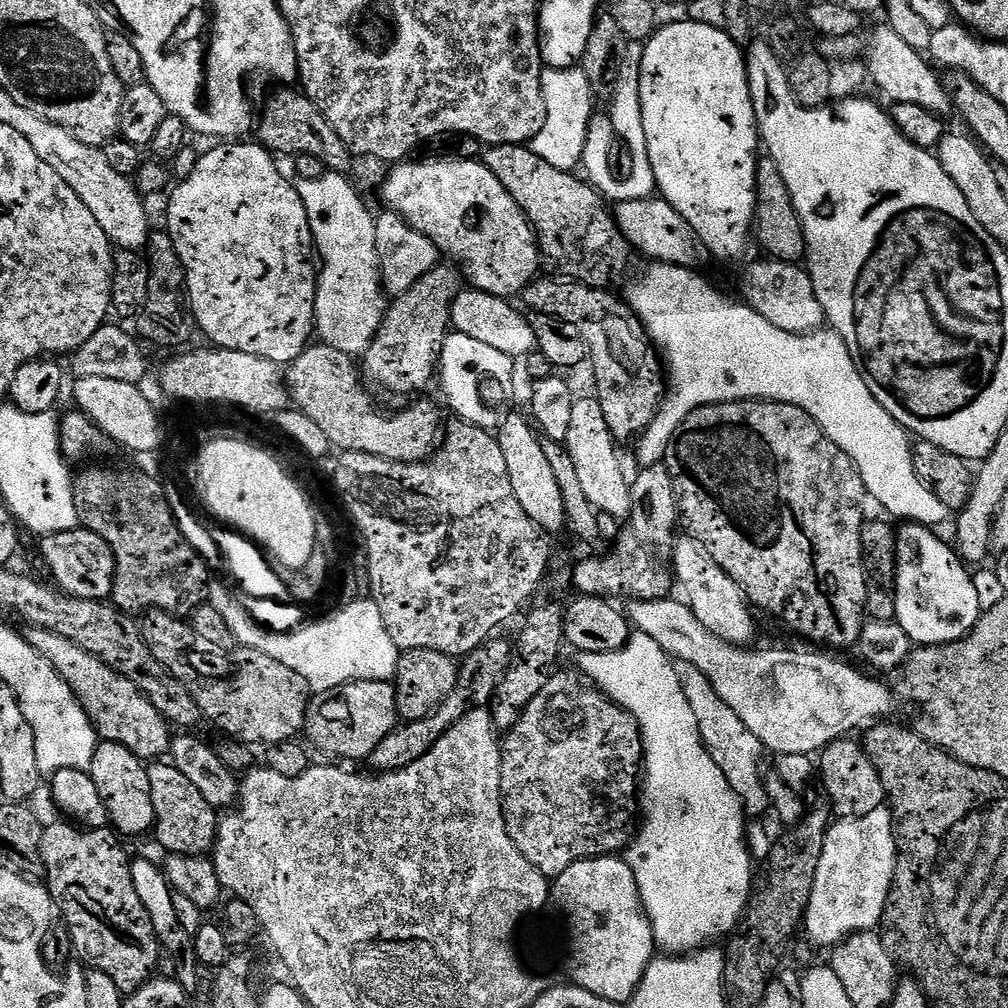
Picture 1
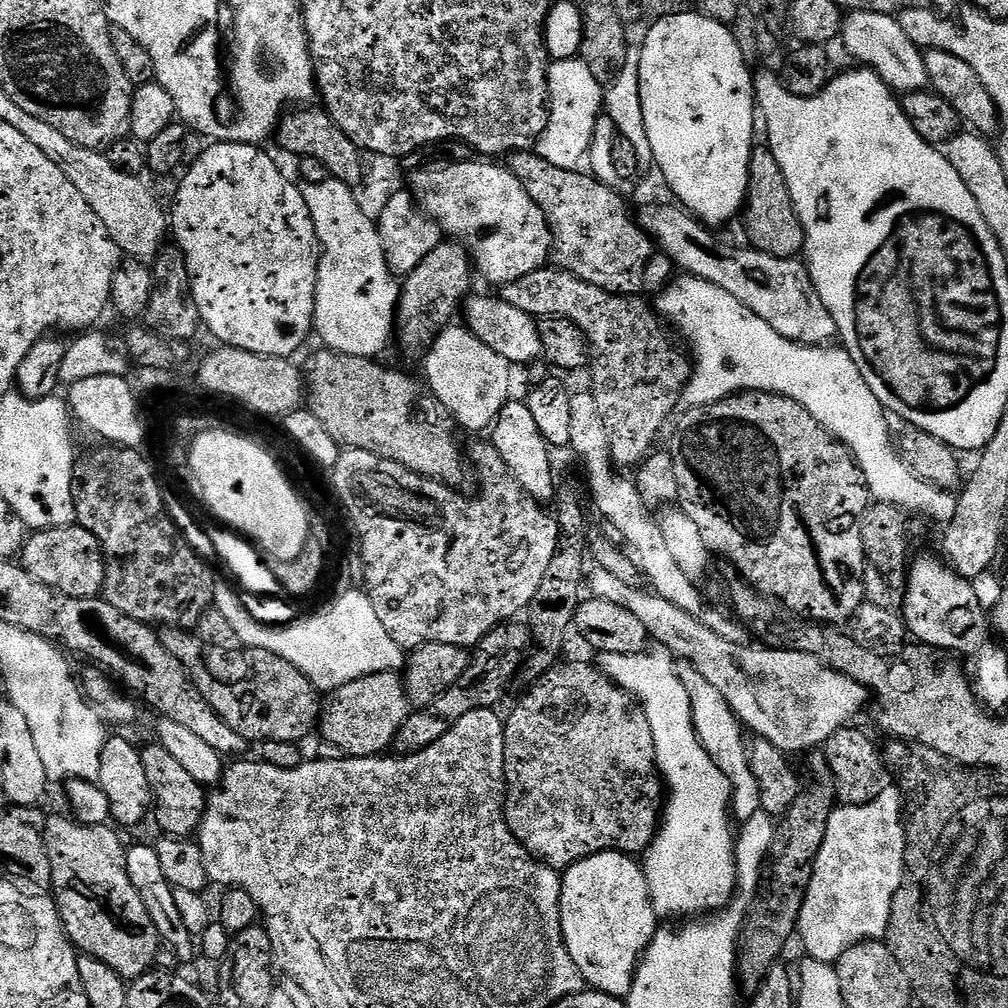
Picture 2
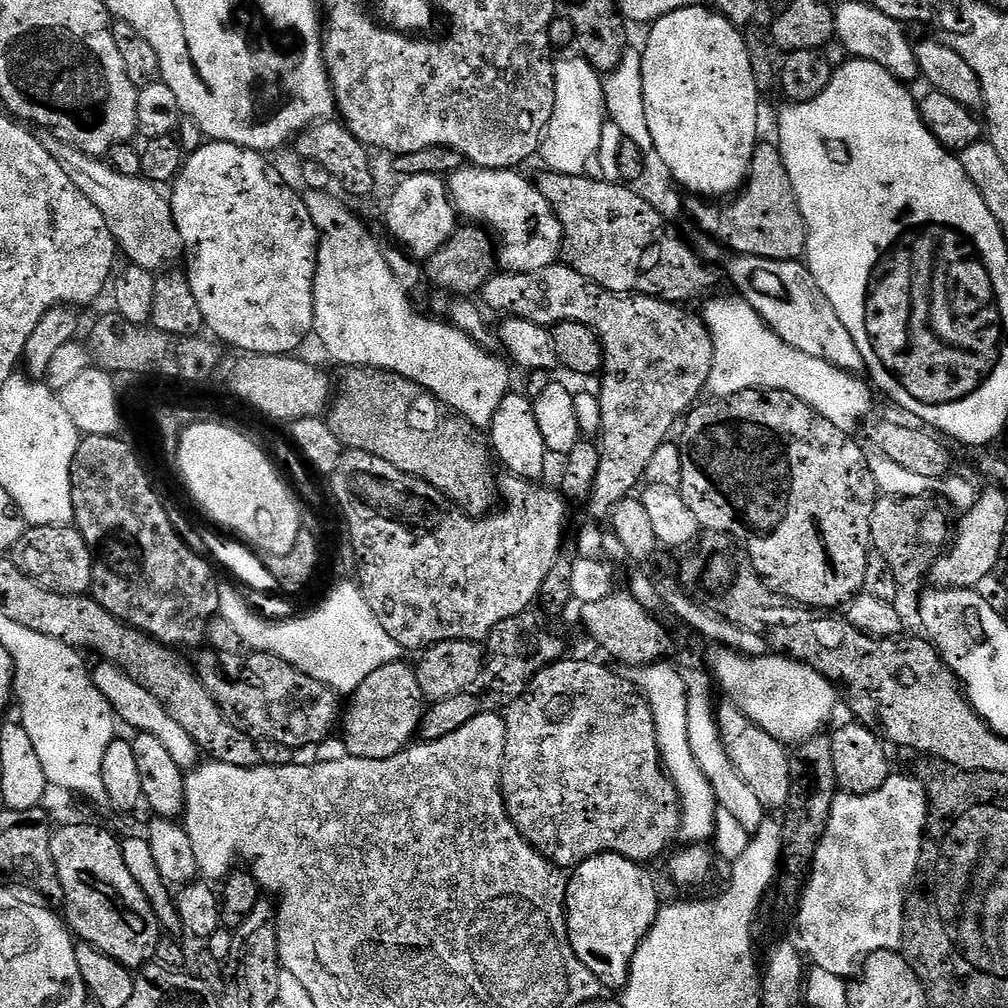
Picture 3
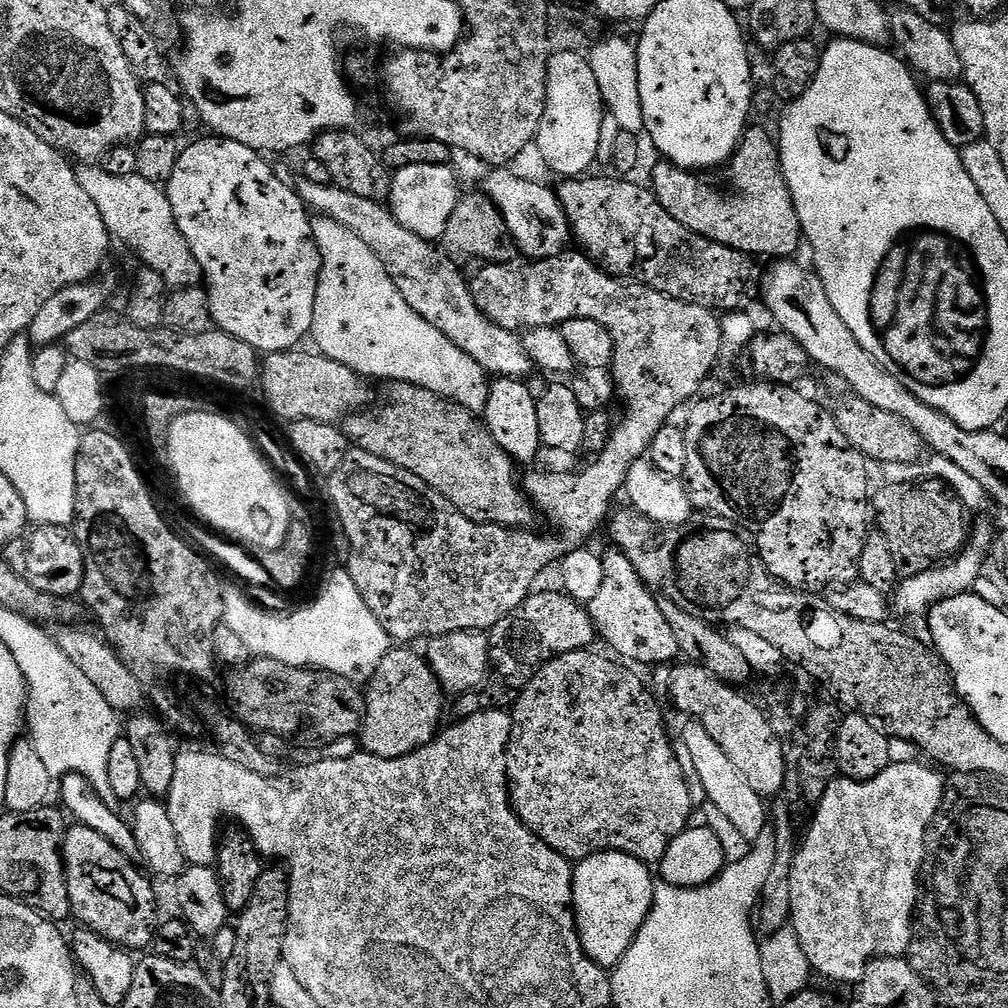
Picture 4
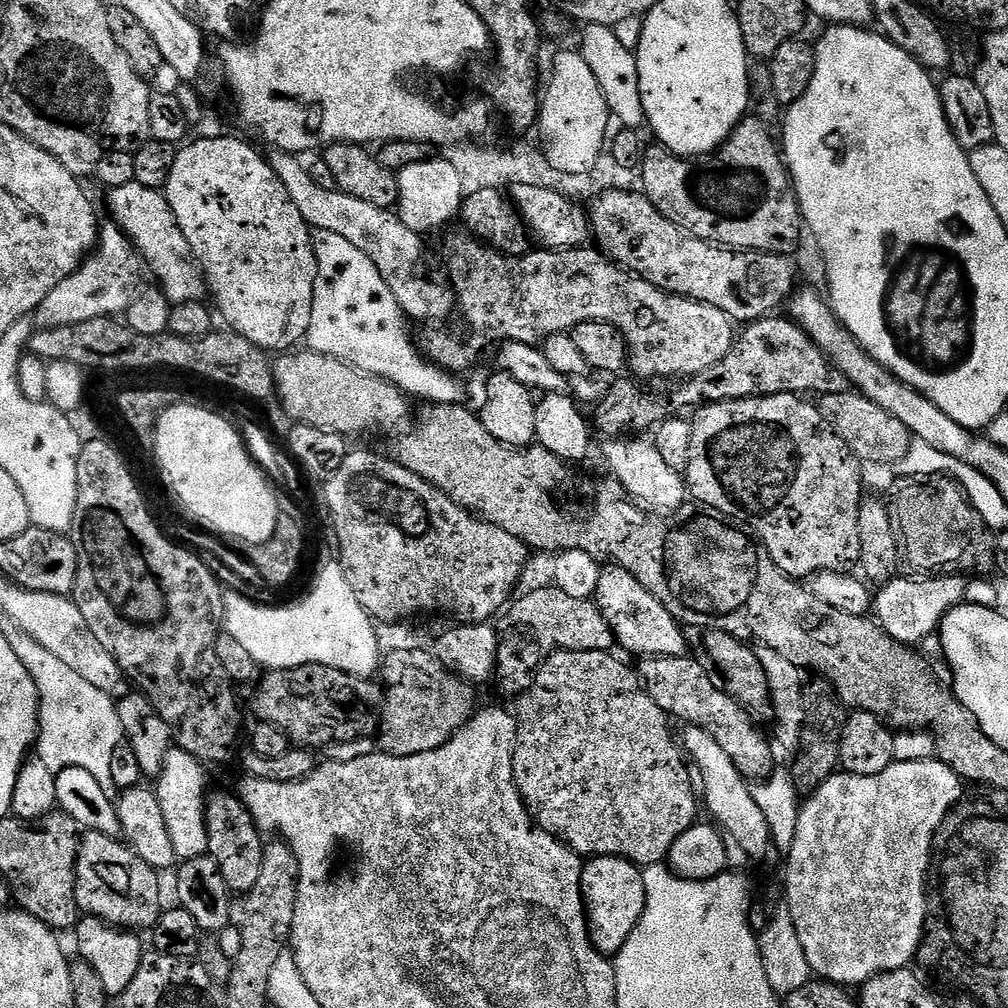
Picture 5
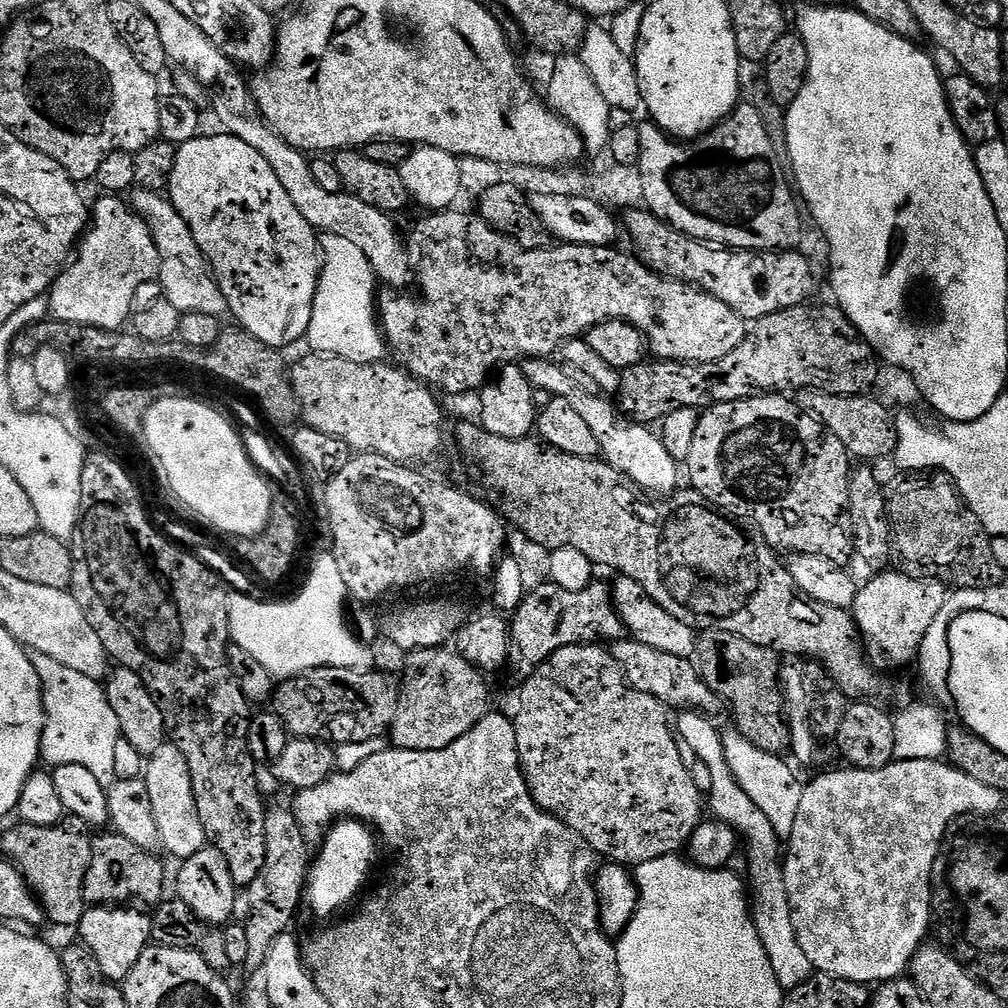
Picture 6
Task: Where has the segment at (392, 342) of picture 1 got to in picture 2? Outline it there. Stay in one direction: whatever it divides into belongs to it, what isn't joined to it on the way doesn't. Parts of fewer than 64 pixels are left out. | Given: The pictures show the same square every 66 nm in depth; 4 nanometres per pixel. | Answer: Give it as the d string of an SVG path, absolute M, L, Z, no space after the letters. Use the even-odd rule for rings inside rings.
M442 242L434 250L430 250L430 254L422 258L422 262L418 262L409 276L403 277L400 303L396 305L394 332L398 340L404 343L406 351L423 353L455 321L452 319L461 311L461 301L469 295L468 283L472 276L474 280L467 247L460 242Z

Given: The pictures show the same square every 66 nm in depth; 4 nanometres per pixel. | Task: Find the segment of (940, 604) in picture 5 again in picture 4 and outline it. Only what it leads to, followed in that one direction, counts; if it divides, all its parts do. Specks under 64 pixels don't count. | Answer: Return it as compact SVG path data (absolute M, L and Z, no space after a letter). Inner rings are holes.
M980 520L971 525L970 535L967 537L966 543L960 549L958 555L937 566L926 570L917 576L910 576L901 579L895 586L894 591L894 608L901 612L904 616L920 616L923 617L938 602L942 602L946 598L954 598L960 596L964 592L972 592L980 576L985 575L986 568L984 563L987 562L988 556L993 551L994 530L986 521Z

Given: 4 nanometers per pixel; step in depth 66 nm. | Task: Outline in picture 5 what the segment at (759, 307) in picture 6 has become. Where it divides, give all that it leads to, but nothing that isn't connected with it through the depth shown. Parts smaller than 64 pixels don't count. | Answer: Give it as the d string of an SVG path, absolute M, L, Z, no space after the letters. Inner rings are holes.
M611 189L592 200L590 228L594 233L594 240L597 240L595 243L599 251L603 252L612 263L620 265L625 270L634 270L639 279L650 282L670 294L689 296L691 300L706 302L722 310L722 314L726 314L729 320L733 322L741 320L741 325L744 326L773 315L779 309L776 307L780 303L781 307L797 287L796 264L792 261L791 255L778 252L746 252L712 244L674 226L674 222L670 222L670 218L659 212L649 202L647 196L636 190Z

